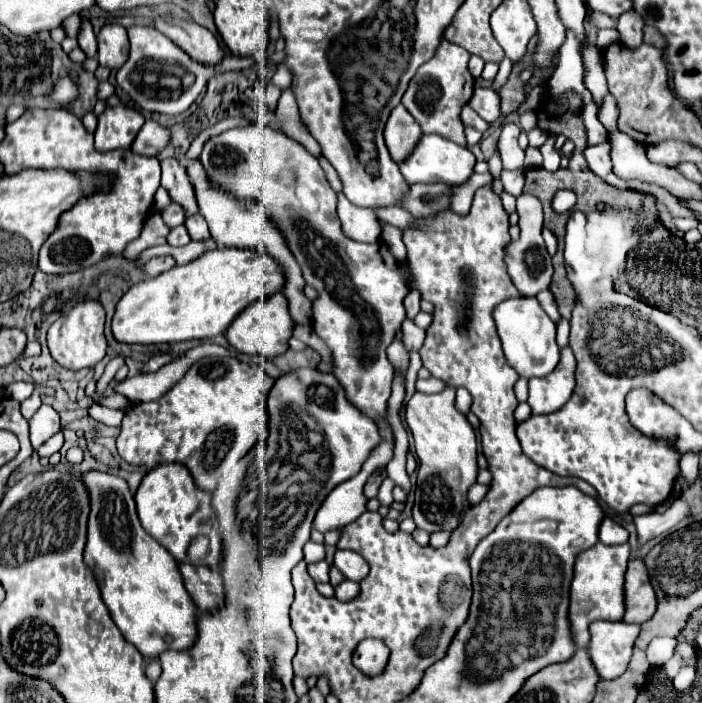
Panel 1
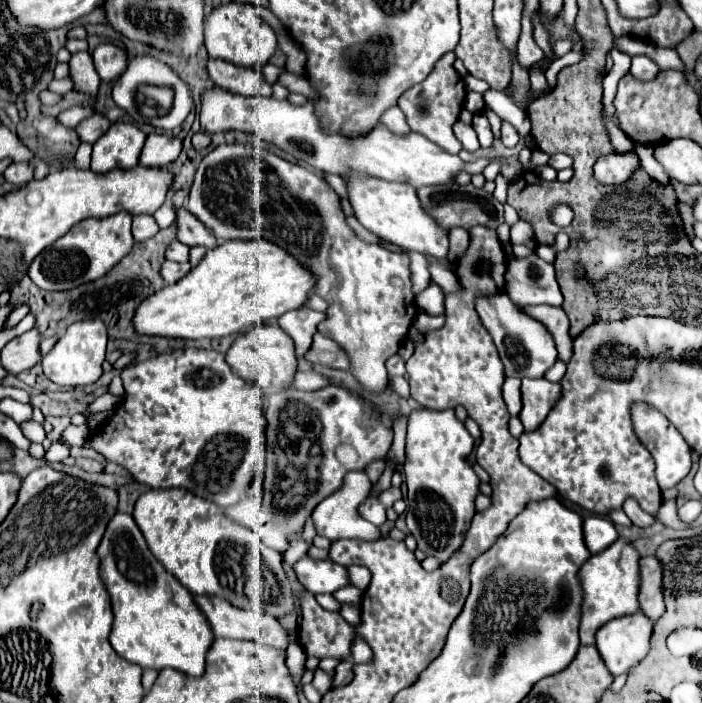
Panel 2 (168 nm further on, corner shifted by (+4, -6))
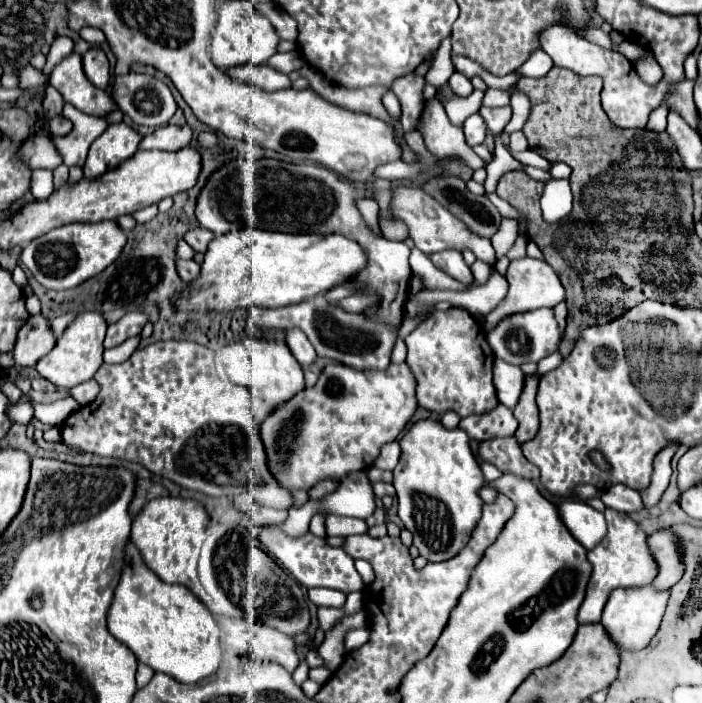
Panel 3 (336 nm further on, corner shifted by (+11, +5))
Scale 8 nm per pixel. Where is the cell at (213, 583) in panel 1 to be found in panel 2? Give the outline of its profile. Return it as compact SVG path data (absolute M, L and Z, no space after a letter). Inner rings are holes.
M195 596L195 602L207 616L217 638L251 640L263 646L275 646L277 650L287 650L289 646L287 632L271 616L257 616L213 596Z

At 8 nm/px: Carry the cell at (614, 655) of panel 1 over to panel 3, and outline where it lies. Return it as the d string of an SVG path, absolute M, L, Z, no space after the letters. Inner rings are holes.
M650 585L636 589L616 589L610 593L600 623L620 651L640 651L656 635L660 619L666 609L666 601L668 601L668 591L656 591Z

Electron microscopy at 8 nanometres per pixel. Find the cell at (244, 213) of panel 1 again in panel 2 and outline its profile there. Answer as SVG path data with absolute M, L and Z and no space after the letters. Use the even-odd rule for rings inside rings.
M303 306L299 310L291 310L291 312L283 314L277 320L277 324L295 342L295 354L297 354L297 358L303 358L305 352L311 348L311 340L313 340L313 334L317 332L317 324L323 322L325 318L327 318L327 314L315 312L315 310L307 308L307 306Z

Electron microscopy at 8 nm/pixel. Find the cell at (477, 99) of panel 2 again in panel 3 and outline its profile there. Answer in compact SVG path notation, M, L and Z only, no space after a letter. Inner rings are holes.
M454 73L448 83L450 83L452 91L454 91L456 95L460 95L460 97L468 97L468 95L472 93L472 89L474 89L472 83L470 83L470 79L464 77L462 73Z

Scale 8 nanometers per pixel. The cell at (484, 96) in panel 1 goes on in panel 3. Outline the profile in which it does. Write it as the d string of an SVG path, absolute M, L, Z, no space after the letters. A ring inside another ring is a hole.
M480 113L470 115L470 117L466 119L466 123L464 123L464 135L466 135L466 143L468 143L470 147L484 143L486 129L488 129L488 127L484 125L484 119L480 117Z

